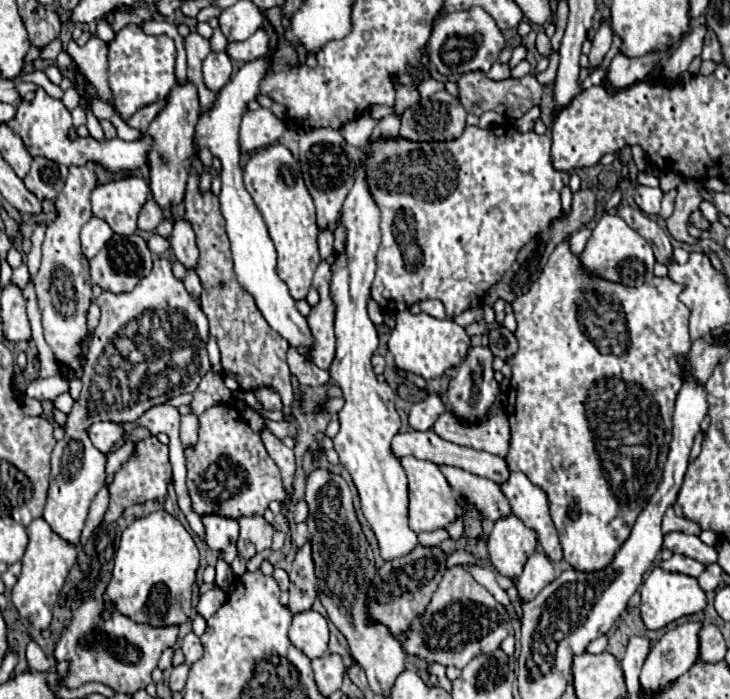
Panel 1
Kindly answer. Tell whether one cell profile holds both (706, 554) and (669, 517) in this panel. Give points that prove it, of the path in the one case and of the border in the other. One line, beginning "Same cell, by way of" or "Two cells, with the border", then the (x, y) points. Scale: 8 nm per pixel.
Two cells, with the border (665, 535), (671, 534), (672, 532), (681, 532), (682, 534), (696, 535), (700, 537)

